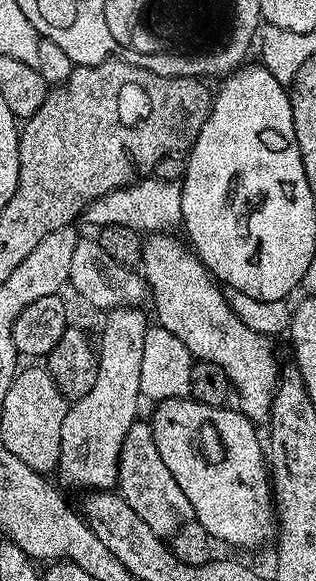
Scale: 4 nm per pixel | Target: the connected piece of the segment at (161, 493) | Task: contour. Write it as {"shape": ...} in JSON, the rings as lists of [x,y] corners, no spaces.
{"shape":[[[137,421],[130,425],[126,441],[122,441],[116,487],[126,505],[130,505],[130,509],[134,509],[134,513],[138,513],[138,517],[150,525],[156,535],[171,537],[182,524],[193,518],[192,506],[190,501],[186,501],[186,493],[178,489],[178,481],[174,481],[170,469],[166,469],[158,453],[158,445],[154,445],[151,422]]]}

